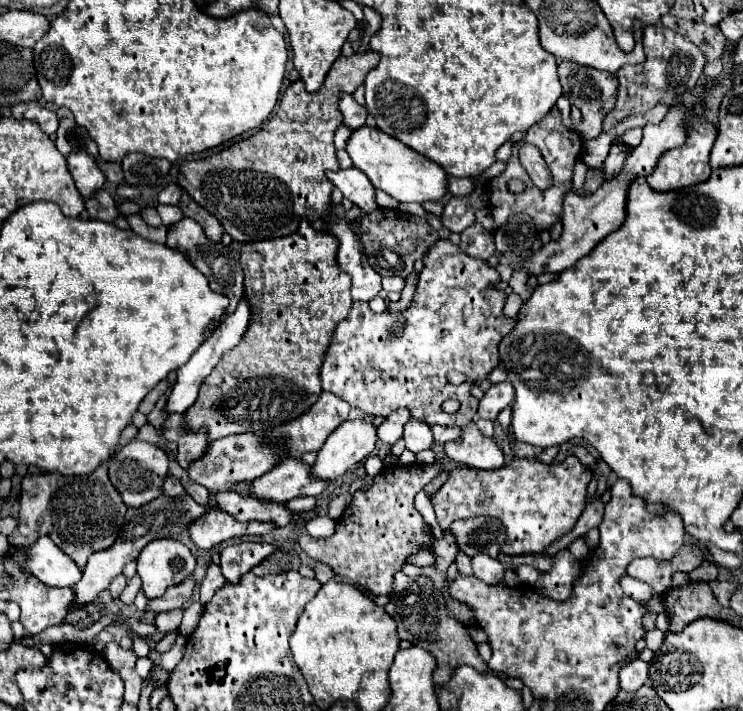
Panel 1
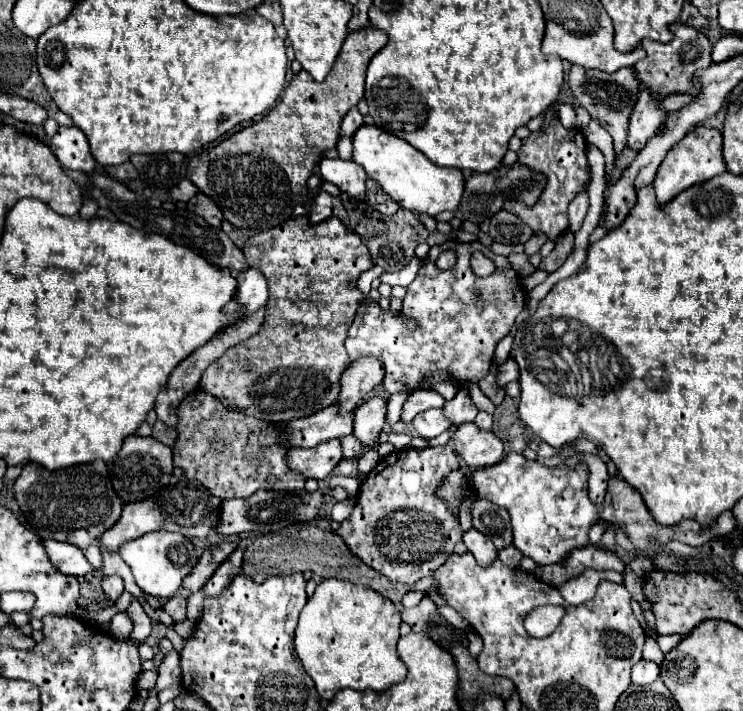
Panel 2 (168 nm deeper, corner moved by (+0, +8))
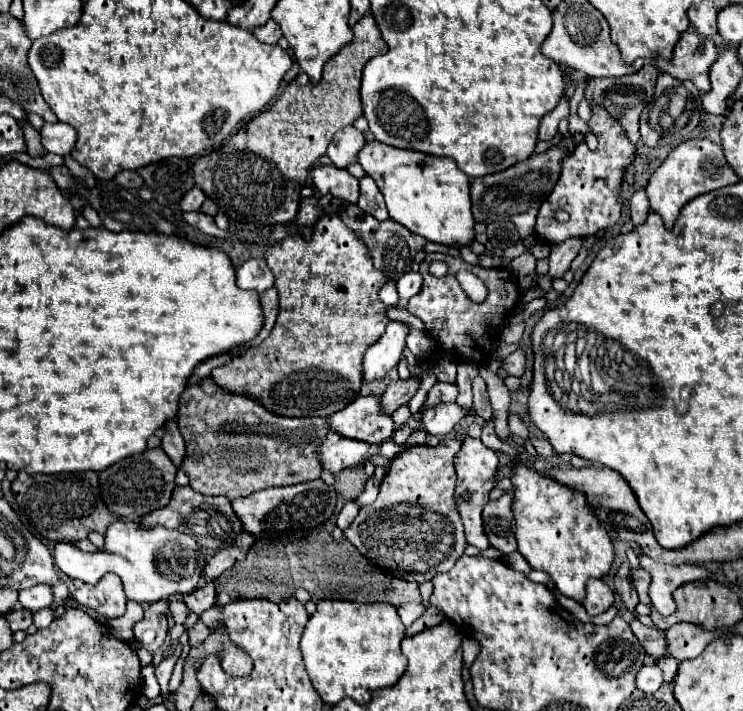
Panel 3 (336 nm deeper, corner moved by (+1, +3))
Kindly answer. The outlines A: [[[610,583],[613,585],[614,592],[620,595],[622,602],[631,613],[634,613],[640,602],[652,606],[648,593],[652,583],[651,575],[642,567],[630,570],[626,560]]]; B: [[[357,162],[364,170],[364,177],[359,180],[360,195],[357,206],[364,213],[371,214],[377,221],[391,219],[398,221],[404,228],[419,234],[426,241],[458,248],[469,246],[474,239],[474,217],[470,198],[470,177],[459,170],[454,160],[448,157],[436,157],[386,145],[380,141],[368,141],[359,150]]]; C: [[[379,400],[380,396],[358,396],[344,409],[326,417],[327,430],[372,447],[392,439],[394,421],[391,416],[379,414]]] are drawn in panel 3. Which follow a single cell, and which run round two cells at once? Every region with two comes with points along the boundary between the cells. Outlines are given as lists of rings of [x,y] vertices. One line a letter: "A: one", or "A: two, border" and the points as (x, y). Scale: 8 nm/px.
A: two, border (631, 570), (630, 577), (639, 602)
B: two, border (366, 174), (374, 181), (382, 194), (390, 218)
C: one

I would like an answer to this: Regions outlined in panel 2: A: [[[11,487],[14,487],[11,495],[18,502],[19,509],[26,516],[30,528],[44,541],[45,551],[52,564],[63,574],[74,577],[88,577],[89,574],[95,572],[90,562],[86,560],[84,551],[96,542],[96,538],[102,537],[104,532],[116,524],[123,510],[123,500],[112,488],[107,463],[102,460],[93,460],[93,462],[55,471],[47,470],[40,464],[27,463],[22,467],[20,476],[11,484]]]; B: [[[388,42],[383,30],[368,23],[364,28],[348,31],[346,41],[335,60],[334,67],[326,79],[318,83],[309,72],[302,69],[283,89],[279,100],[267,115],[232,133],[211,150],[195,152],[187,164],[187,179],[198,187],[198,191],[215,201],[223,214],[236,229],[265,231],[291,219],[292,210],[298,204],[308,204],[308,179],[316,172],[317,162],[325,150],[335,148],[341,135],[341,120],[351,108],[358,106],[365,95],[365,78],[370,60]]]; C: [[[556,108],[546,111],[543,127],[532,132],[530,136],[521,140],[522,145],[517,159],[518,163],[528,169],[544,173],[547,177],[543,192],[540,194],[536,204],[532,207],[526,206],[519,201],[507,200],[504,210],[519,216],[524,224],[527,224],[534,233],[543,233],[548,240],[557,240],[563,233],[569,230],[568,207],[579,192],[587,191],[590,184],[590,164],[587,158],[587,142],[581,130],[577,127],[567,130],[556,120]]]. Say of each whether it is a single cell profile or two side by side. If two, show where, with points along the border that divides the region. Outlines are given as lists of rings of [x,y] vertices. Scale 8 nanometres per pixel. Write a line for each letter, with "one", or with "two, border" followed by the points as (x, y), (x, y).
A: two, border (44, 541), (49, 538), (64, 541), (76, 545), (83, 551)
B: one
C: one

